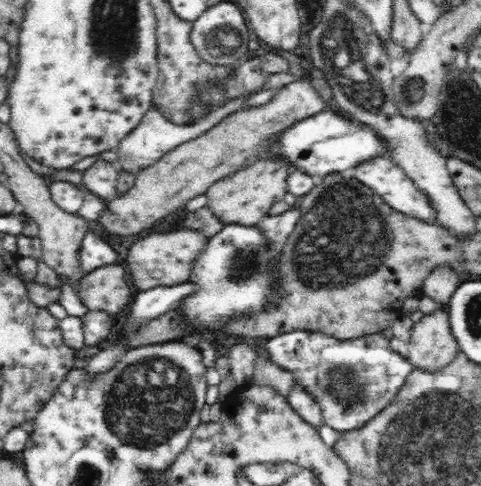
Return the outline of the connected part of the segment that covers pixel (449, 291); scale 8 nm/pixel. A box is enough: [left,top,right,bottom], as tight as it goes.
[422,265,461,306]

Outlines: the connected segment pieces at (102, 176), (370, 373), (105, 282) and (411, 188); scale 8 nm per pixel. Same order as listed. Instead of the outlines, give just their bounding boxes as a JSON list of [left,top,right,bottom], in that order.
[[83,160,120,200],[265,329,415,432],[78,265,135,316],[354,157,435,222]]

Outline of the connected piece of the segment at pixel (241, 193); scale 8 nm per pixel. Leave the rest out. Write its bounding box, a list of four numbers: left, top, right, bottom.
[205,158,291,224]

